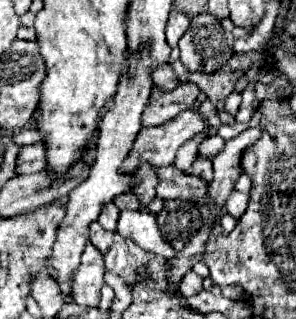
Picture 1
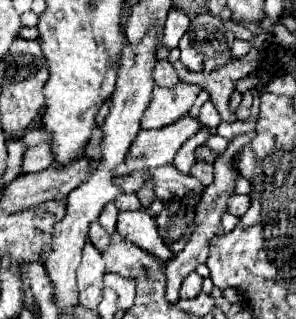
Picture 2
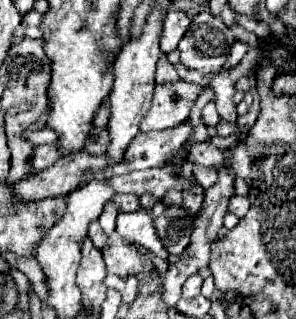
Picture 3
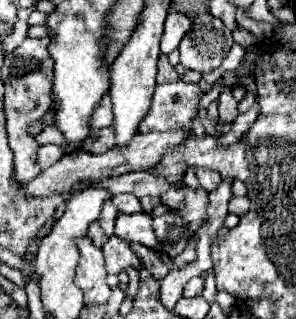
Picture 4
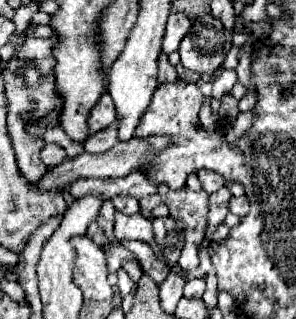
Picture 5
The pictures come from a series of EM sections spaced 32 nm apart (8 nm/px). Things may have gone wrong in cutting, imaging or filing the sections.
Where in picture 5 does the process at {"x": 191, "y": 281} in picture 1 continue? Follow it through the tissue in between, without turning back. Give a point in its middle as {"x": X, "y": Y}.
{"x": 194, "y": 289}

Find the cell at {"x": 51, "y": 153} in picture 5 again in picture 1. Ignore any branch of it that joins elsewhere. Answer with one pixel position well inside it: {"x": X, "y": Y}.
{"x": 32, "y": 159}

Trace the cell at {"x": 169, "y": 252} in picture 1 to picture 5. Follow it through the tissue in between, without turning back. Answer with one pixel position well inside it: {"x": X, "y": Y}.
{"x": 128, "y": 227}

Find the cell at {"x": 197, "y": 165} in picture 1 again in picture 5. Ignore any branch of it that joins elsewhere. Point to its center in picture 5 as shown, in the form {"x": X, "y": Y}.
{"x": 211, "y": 181}

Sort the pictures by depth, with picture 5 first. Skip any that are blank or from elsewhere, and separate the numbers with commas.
5, 4, 3, 2, 1

